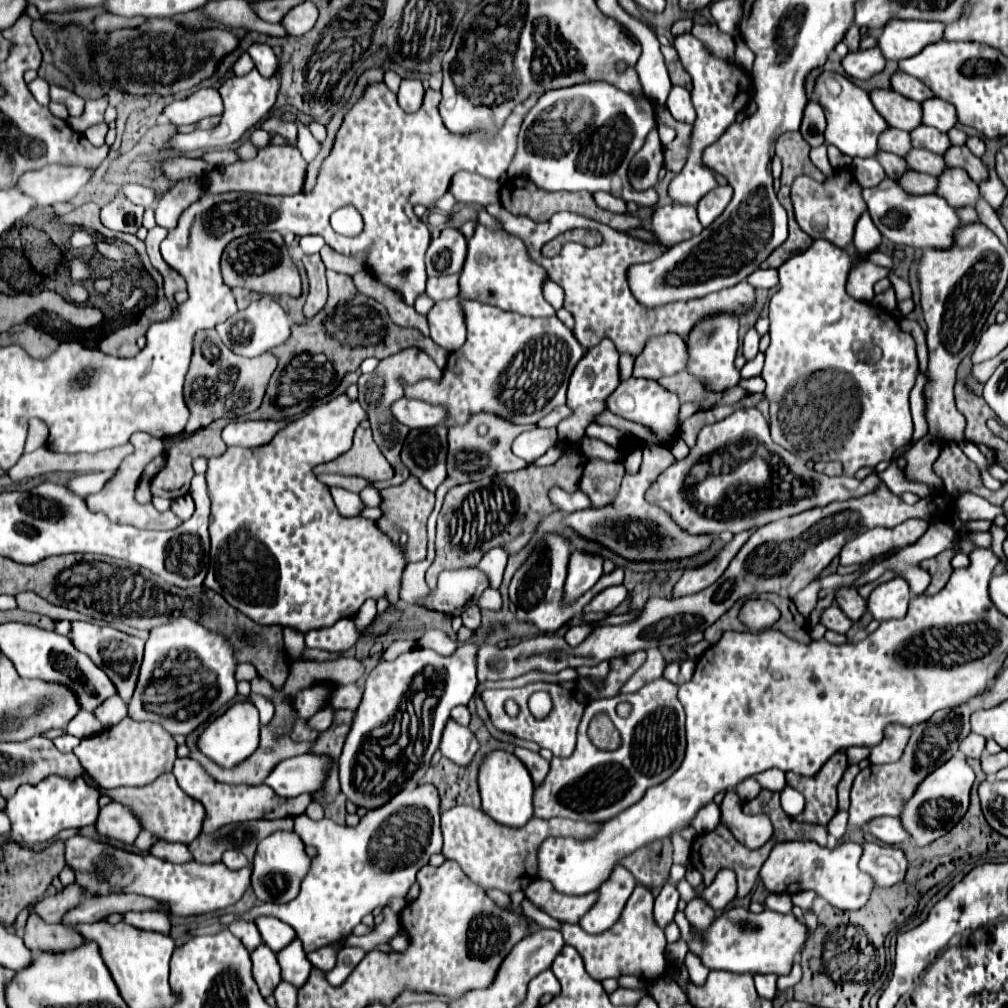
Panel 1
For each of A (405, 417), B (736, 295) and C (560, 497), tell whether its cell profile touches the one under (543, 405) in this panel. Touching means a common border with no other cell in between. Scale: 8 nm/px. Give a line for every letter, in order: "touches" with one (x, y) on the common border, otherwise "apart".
A: touches (429, 404)
B: touches (577, 340)
C: apart

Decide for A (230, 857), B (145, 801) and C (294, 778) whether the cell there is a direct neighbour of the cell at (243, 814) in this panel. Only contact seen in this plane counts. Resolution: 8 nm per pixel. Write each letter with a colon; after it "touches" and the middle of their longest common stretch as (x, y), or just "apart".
A: apart
B: touches (192, 797)
C: touches (285, 796)

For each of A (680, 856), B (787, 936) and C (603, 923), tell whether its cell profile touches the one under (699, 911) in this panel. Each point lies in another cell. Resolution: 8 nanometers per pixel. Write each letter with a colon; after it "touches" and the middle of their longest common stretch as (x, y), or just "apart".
A: apart
B: touches (707, 928)
C: apart

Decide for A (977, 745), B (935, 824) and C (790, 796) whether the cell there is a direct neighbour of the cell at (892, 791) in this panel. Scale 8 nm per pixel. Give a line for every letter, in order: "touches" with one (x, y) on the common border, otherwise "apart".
A: touches (961, 741)
B: touches (922, 780)
C: apart

